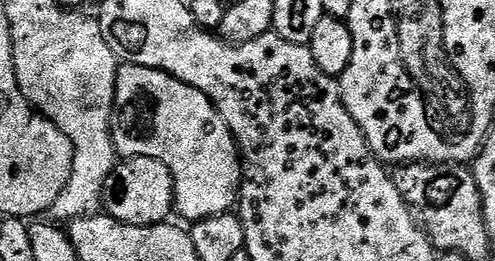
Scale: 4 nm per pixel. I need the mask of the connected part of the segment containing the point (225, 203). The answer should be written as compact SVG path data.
M121 63L116 74L114 108L110 127L117 157L145 156L158 158L158 162L165 164L174 178L175 211L181 212L188 222L221 216L237 207L242 175L240 150L236 147L236 139L232 136L230 126L226 126L222 114L218 114L218 110L212 105L210 98L202 94L202 90L186 86L186 82L162 70Z

